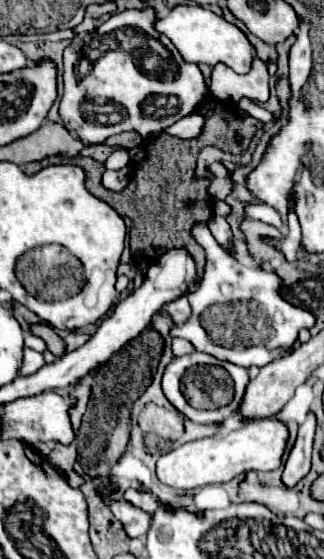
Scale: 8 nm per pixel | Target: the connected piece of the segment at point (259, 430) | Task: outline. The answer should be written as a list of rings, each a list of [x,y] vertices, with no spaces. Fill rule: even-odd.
[[[276,416],[252,420],[248,426],[234,430],[224,438],[214,438],[214,436],[202,438],[160,456],[156,464],[156,474],[158,480],[166,486],[178,490],[192,490],[204,484],[228,482],[250,470],[276,470],[280,466],[286,438],[288,430]]]

